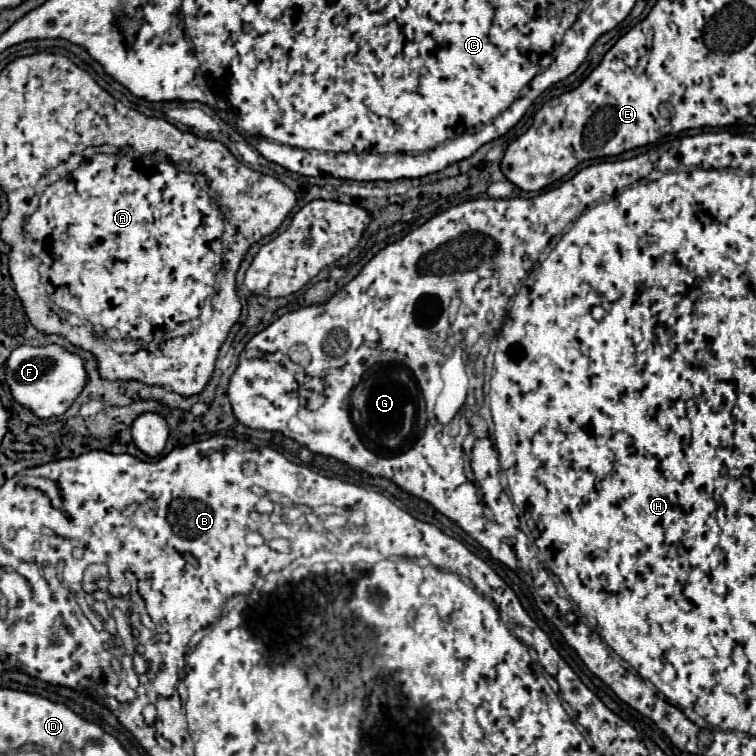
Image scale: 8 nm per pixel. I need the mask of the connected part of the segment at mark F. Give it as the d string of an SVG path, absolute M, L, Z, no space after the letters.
M21 345L13 349L5 361L5 383L9 385L13 399L21 407L29 409L39 419L51 419L63 415L71 407L71 403L87 383L87 373L83 367L83 359L61 349L59 345Z

